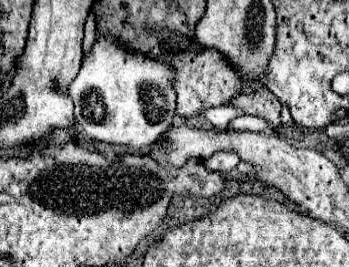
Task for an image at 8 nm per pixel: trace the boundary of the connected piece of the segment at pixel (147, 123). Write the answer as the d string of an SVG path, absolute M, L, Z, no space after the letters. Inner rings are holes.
M99 36L91 46L89 54L83 58L77 78L69 86L69 94L75 102L75 122L81 128L81 132L93 138L95 142L133 148L133 150L149 148L171 126L175 116L175 92L171 88L171 80L173 80L173 70L169 66L151 60L147 56L123 50L115 46L111 38Z

